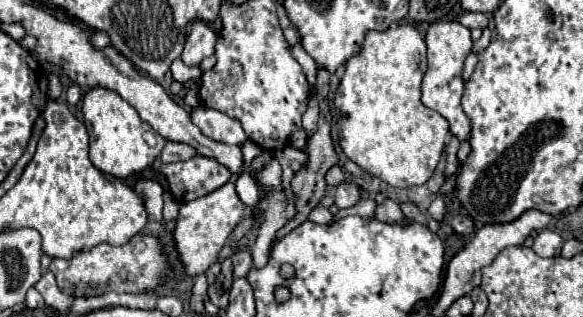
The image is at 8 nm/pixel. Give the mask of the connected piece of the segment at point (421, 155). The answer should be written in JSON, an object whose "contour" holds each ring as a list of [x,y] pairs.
{"contour":[[[394,25],[384,33],[368,31],[362,43],[362,51],[348,59],[340,85],[334,93],[336,125],[340,129],[340,147],[348,159],[360,165],[374,177],[390,183],[392,187],[424,185],[446,145],[448,121],[436,111],[428,109],[420,101],[420,81],[426,73],[426,43],[412,25]]]}

